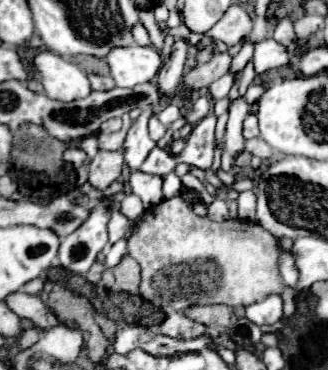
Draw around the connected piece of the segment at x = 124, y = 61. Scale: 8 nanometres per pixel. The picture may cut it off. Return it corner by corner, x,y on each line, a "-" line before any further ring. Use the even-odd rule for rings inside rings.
129,45
129,47
115,47
105,57
111,77
115,79
117,87
135,87
139,83
147,83
155,79
161,57
153,47

